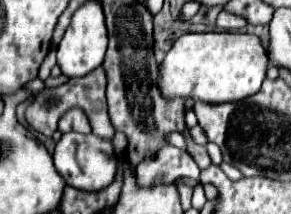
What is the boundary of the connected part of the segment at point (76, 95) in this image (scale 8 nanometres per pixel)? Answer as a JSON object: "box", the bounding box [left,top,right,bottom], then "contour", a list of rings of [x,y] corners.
{"box":[26,68,114,140],"contour":[[[96,68],[92,70],[92,74],[86,74],[84,78],[72,78],[68,84],[64,86],[58,86],[58,88],[46,88],[42,90],[34,102],[28,106],[26,110],[26,120],[32,128],[36,128],[38,132],[42,132],[44,136],[52,136],[58,128],[58,120],[60,116],[70,110],[72,106],[80,106],[86,110],[88,114],[88,120],[92,124],[92,134],[104,138],[104,140],[112,140],[114,136],[114,128],[110,124],[110,118],[108,118],[108,108],[106,108],[106,74],[102,68]]]}

